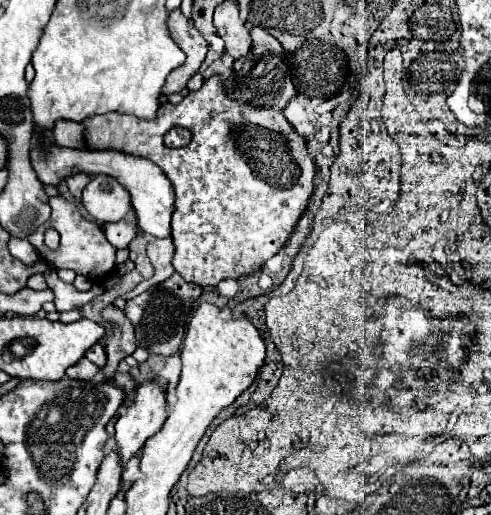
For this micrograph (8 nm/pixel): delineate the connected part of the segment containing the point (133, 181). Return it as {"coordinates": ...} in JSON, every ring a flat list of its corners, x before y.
{"coordinates":[[53,145,49,151,33,149,31,151,31,165,43,185,57,187,63,179,67,179,73,173,85,171,89,175,109,175,117,179,131,195,131,205,137,213,137,223,143,233,149,233,153,237,169,237,171,235,171,215,175,211,175,193,169,183,169,179,163,175,163,171,151,163,149,159,125,155,121,151,97,151,97,149,63,149]]}

